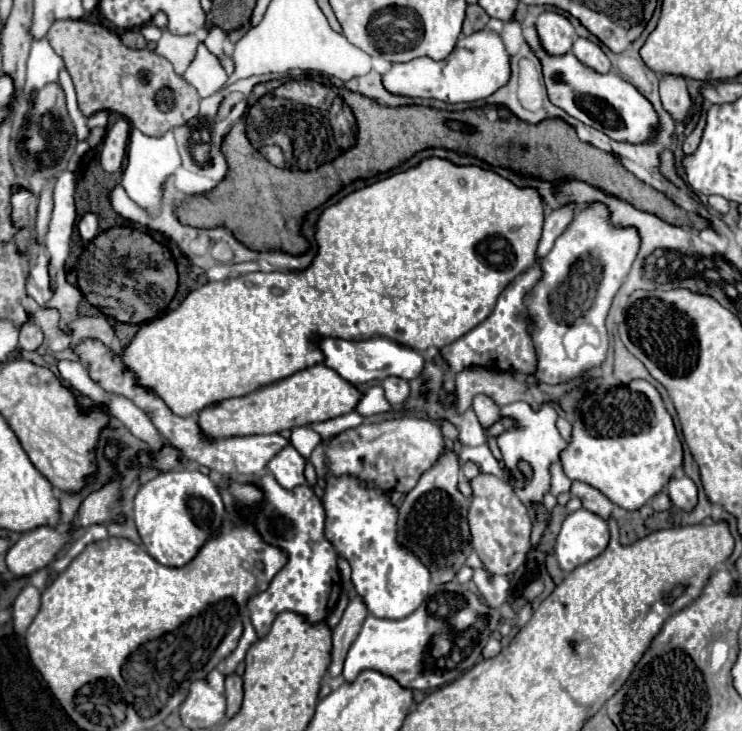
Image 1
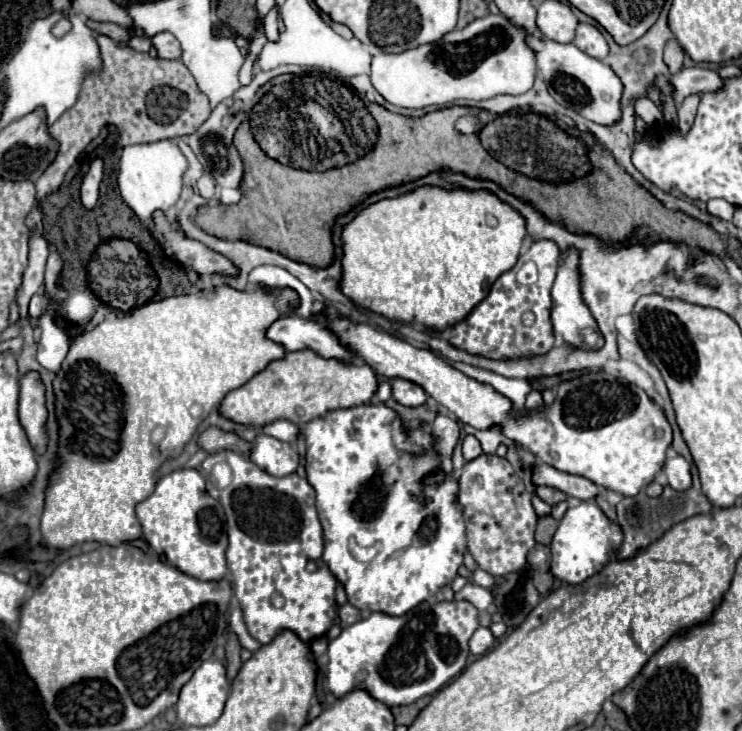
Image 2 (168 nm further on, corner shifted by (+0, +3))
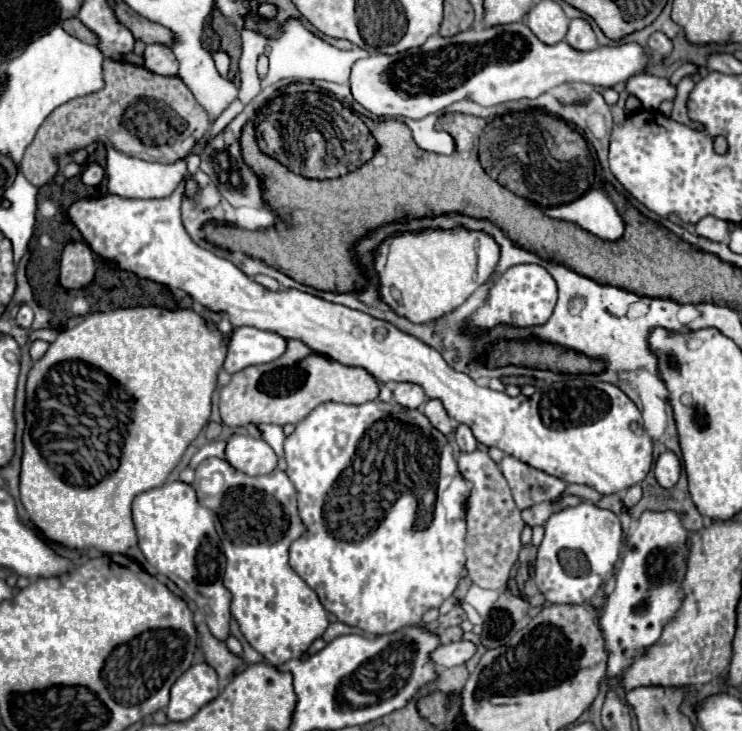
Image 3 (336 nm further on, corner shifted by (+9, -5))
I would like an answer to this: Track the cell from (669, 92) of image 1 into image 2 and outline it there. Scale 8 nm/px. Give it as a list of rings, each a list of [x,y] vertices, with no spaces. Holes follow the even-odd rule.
[[[675,38],[665,44],[665,64],[669,66],[671,74],[679,72],[683,66],[683,48],[681,48],[681,44],[677,44]]]

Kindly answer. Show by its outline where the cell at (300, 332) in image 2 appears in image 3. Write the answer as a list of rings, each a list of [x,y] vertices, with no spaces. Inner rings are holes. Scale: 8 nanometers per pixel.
[[[240,326],[232,330],[228,356],[224,370],[236,374],[252,364],[266,364],[280,358],[286,352],[286,340],[276,332],[264,332],[252,326]]]

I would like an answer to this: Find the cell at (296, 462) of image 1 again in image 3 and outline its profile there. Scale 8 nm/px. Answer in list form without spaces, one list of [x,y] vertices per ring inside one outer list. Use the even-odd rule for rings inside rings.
[[[232,436],[226,446],[226,460],[240,472],[248,476],[272,474],[278,466],[278,456],[260,438],[252,436]]]

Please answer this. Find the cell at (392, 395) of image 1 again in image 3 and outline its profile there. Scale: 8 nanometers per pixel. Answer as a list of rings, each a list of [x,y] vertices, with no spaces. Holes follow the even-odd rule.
[[[398,382],[394,384],[394,400],[404,406],[404,408],[410,408],[410,410],[416,410],[424,400],[424,390],[418,386],[418,384],[404,384],[404,382]]]

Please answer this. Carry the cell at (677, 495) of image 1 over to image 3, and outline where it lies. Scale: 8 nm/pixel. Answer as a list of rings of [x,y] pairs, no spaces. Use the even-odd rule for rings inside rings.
[[[664,452],[660,454],[660,458],[654,464],[654,474],[660,486],[664,488],[672,488],[676,486],[678,478],[680,478],[680,460],[674,452]]]

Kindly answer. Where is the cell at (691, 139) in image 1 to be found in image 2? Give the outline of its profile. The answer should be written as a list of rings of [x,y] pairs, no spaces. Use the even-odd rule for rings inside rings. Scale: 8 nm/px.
[[[693,94],[693,96],[687,96],[683,100],[683,104],[677,108],[681,132],[687,132],[693,126],[693,120],[695,120],[695,114],[697,114],[697,106],[699,106],[699,96]]]

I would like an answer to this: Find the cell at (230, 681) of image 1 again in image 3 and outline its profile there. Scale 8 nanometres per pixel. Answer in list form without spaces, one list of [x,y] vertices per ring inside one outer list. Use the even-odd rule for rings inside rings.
[[[172,482],[160,488],[148,490],[134,498],[132,518],[138,532],[138,548],[150,566],[168,576],[184,594],[196,604],[198,612],[210,628],[212,636],[226,640],[230,624],[230,600],[232,594],[224,588],[220,576],[224,572],[224,552],[214,528],[212,510],[198,504],[196,490],[186,482]]]

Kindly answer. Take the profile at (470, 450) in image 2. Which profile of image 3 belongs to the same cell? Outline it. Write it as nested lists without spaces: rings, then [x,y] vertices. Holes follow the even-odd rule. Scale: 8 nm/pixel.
[[[460,424],[460,426],[456,428],[456,444],[458,444],[460,452],[474,452],[478,442],[476,442],[474,434],[470,432],[470,428],[464,426],[464,424]]]

